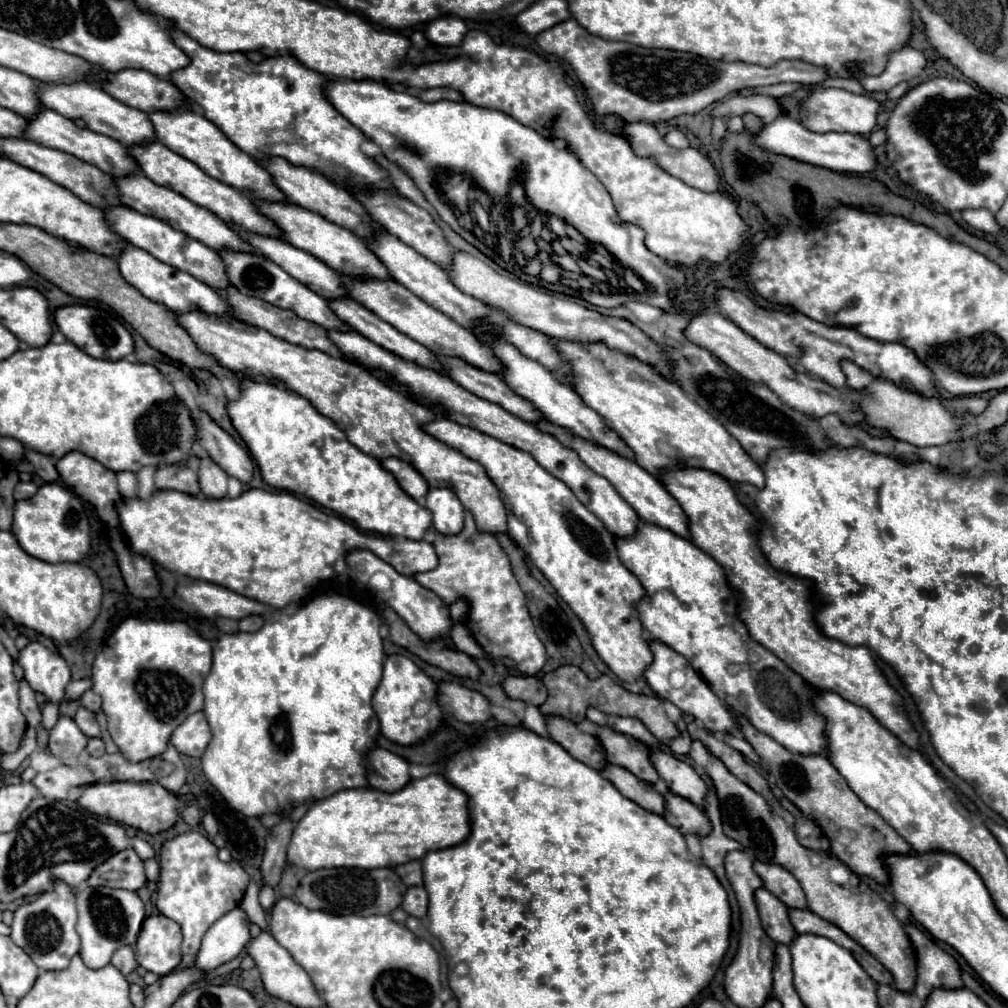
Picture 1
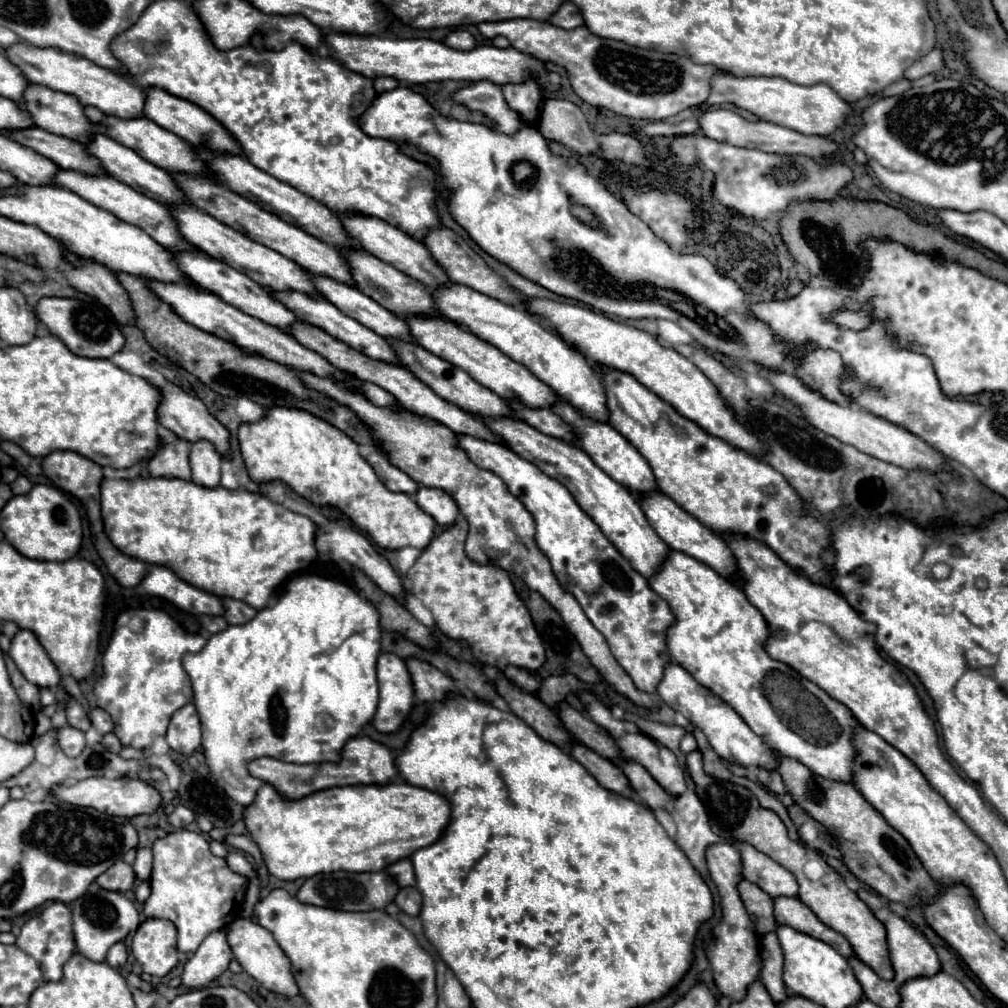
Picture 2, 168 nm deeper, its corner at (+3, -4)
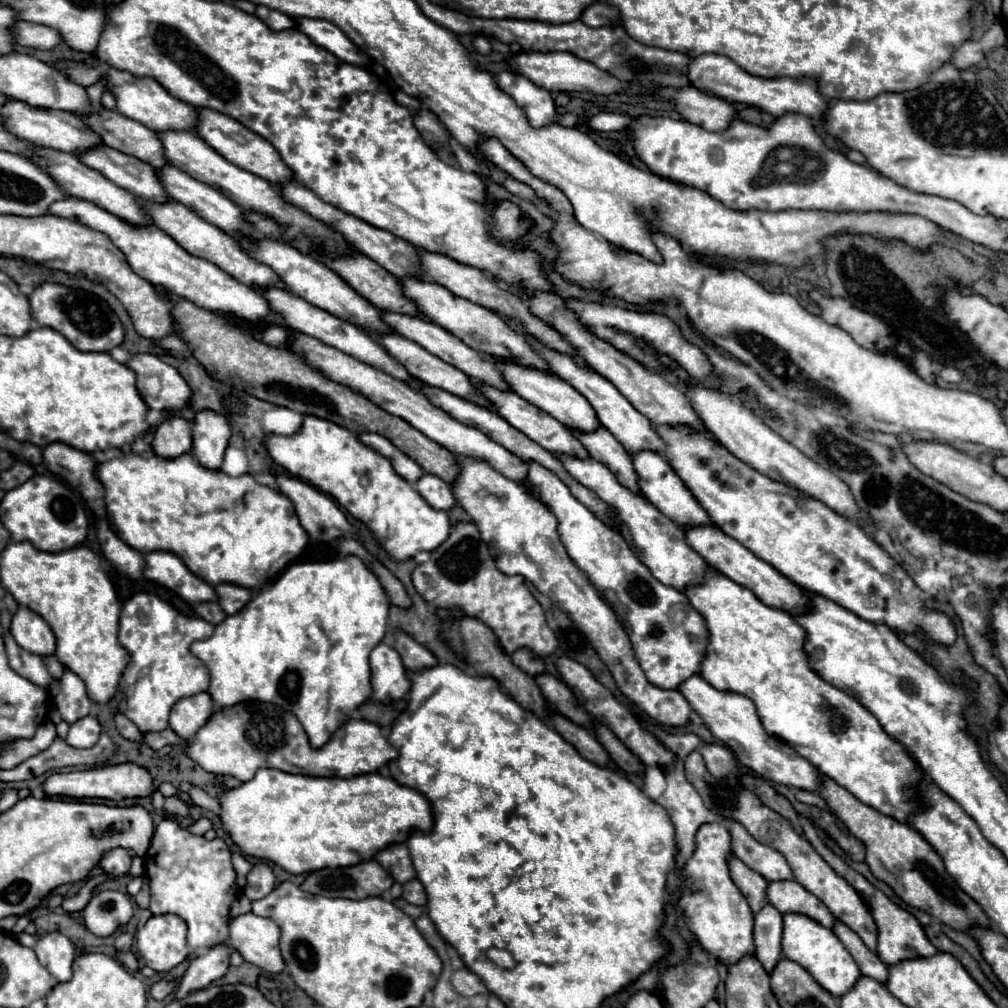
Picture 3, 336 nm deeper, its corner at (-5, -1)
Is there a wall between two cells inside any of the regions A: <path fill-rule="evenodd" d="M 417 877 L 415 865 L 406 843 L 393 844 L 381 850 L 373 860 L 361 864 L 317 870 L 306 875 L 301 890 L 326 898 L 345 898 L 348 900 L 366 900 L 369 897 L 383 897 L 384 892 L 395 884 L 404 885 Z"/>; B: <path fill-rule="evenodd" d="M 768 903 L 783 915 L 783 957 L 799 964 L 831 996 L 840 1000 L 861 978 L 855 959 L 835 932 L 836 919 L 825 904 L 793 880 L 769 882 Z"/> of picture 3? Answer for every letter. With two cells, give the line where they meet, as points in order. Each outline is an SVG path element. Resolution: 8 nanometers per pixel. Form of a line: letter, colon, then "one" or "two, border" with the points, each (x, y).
A: two, border (374, 858), (385, 870), (395, 882)
B: two, border (783, 915), (790, 912), (801, 913), (832, 930)

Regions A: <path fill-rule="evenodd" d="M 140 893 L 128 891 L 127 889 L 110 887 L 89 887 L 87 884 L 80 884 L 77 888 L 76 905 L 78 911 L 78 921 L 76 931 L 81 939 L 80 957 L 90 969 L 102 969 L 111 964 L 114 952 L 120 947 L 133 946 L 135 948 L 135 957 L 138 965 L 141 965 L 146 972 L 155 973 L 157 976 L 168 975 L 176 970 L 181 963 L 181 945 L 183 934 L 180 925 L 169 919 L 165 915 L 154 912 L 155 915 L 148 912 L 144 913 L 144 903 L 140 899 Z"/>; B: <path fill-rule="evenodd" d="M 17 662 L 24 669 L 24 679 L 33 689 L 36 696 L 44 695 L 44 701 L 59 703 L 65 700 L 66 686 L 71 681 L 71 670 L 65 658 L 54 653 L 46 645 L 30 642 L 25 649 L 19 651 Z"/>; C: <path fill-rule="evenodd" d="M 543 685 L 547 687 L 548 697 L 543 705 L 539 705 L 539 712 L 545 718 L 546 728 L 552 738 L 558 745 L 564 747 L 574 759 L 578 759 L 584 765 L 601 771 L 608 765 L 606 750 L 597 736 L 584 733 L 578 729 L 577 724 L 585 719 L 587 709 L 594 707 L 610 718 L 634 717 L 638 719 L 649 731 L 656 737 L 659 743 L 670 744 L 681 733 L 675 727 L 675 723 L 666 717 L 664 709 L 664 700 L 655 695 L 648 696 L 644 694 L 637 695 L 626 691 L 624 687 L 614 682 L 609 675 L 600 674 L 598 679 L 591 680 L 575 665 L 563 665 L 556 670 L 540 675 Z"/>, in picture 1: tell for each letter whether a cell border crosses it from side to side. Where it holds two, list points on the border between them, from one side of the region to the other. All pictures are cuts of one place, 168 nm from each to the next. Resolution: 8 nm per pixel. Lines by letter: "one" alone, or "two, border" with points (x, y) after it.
A: two, border (148, 913), (141, 922), (134, 946)
B: one
C: two, border (545, 718), (547, 716), (561, 716), (576, 724)

